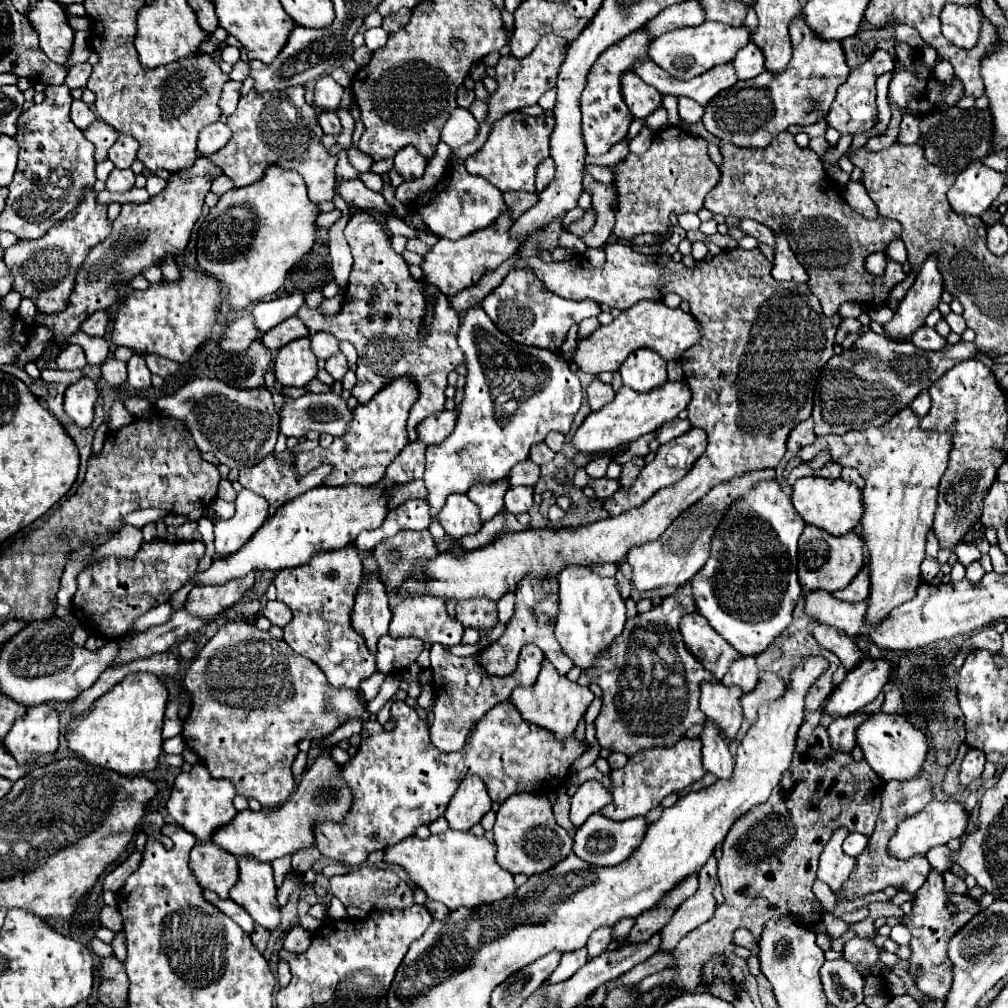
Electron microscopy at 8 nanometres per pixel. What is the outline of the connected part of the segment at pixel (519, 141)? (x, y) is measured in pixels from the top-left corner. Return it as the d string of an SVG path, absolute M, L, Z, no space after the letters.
M520 112L504 114L492 124L484 146L466 158L464 166L470 174L482 176L492 182L500 192L536 192L534 174L536 166L550 156L550 134L554 130L552 116L524 116Z

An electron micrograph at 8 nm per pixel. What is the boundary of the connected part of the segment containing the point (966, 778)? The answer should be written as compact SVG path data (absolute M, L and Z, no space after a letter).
M970 748L970 752L966 754L964 762L962 762L962 770L960 770L960 782L962 784L970 784L974 778L981 776L984 772L986 764L986 756L982 750L978 748Z

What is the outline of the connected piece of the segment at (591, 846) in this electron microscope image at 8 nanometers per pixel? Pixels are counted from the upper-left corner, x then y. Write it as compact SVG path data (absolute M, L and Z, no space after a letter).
M594 814L580 828L576 828L576 832L574 832L574 854L592 866L604 866L604 868L606 866L618 866L642 844L646 830L648 830L646 816L628 818L626 822L614 822L610 818L604 818L602 814Z

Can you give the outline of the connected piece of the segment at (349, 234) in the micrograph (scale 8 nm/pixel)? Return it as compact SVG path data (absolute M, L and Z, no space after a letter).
M360 212L350 218L344 234L352 248L354 266L350 272L342 308L336 314L326 316L322 308L308 308L304 304L298 310L298 318L304 320L310 334L330 332L338 340L348 340L356 348L358 382L352 388L352 396L356 396L360 404L370 402L370 398L386 384L390 384L390 380L396 380L404 374L410 374L414 378L420 392L420 398L412 406L408 418L408 440L414 442L416 426L424 418L440 414L444 410L444 390L448 386L448 374L466 364L466 356L456 342L460 316L448 304L448 298L442 298L438 290L430 288L430 298L434 300L434 320L428 328L426 340L422 342L418 338L418 326L422 326L422 318L426 316L428 292L424 290L424 284L412 278L404 258L392 250L390 238L382 224L378 224L370 214Z

